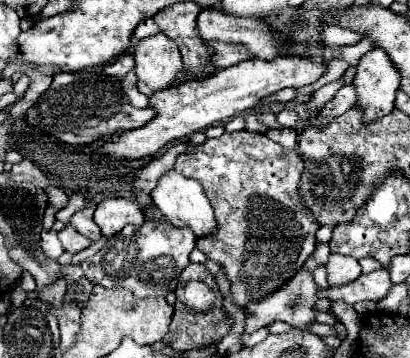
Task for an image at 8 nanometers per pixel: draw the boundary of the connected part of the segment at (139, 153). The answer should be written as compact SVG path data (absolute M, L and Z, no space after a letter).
M281 58L279 60L247 60L239 62L231 68L225 68L223 72L215 72L207 80L187 80L179 84L179 88L159 90L151 96L151 108L157 110L157 118L153 118L143 128L123 132L119 136L113 136L111 140L103 142L103 146L97 150L101 156L109 156L111 160L133 160L143 156L157 154L165 144L185 138L193 132L205 130L207 126L213 126L217 122L223 122L227 118L233 118L249 108L253 108L261 98L283 90L287 86L301 88L307 84L313 84L321 74L325 72L325 64L315 64L311 60L303 58Z

